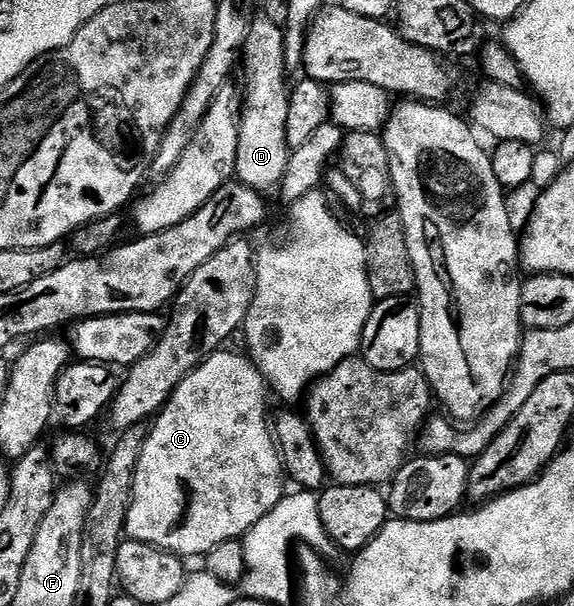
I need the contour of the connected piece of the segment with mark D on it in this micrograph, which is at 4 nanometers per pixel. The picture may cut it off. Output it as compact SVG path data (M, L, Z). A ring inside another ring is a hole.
M257 17L253 20L243 50L245 83L241 96L239 153L235 161L236 182L262 193L276 192L287 173L291 154L287 145L287 105L291 90L285 70L285 33L280 22Z

